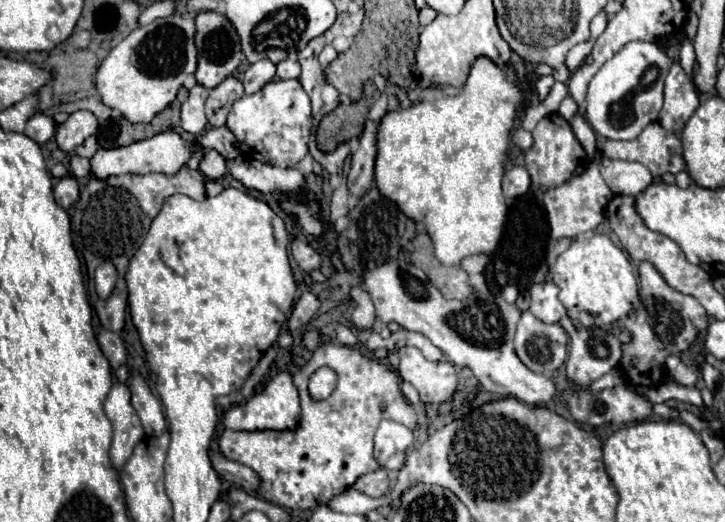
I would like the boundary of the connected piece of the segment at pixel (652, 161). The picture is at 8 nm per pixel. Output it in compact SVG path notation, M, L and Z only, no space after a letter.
M650 123L632 141L606 139L600 147L600 153L608 159L638 161L648 167L654 177L660 177L664 173L676 175L686 167L682 159L680 137L664 131L658 123Z

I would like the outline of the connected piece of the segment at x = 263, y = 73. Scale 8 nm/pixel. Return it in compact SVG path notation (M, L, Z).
M264 59L264 61L254 63L254 65L250 65L250 67L246 69L242 83L244 83L246 93L256 93L256 91L260 91L266 83L270 83L274 77L276 77L276 65L274 65L274 63L268 63L268 61Z

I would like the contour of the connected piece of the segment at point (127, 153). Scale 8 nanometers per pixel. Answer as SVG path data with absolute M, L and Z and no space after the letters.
M164 131L158 133L150 139L136 141L128 147L116 147L116 149L100 149L96 155L90 159L92 163L92 173L98 179L106 179L112 175L148 175L148 173L164 173L164 175L176 175L188 161L190 157L200 149L196 141L188 141L176 131Z

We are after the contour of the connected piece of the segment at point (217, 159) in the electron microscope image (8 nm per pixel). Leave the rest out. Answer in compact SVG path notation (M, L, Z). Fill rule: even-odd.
M206 151L206 155L200 159L200 173L206 179L220 179L226 173L226 159L218 151Z

